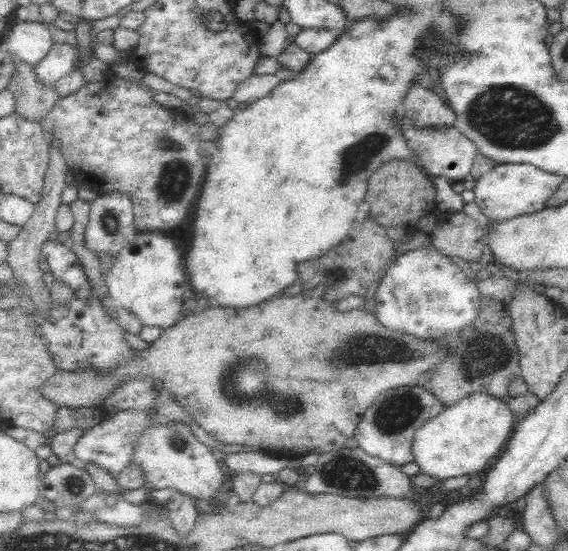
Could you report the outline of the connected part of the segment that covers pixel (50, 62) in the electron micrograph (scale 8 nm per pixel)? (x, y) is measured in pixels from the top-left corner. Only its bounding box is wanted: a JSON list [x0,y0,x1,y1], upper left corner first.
[34,42,81,87]

